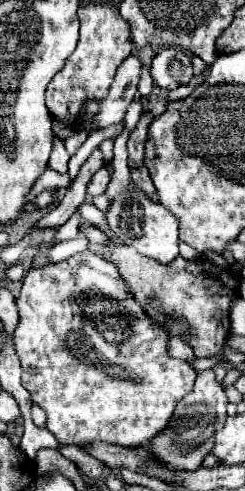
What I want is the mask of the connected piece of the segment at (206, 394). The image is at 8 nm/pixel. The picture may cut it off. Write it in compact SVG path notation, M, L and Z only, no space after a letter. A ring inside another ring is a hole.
M212 370L198 372L194 390L186 394L170 418L170 424L156 436L154 442L148 444L150 454L164 462L166 468L172 470L196 470L202 466L202 460L210 454L210 448L214 448L214 434L222 430L222 424L226 422L226 394L216 382Z

